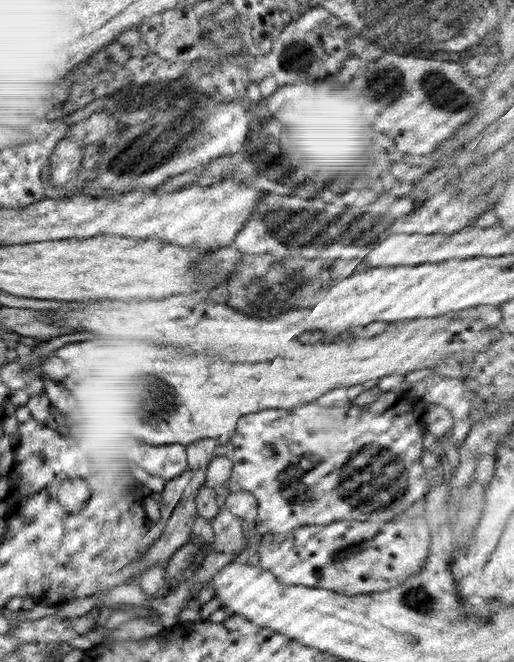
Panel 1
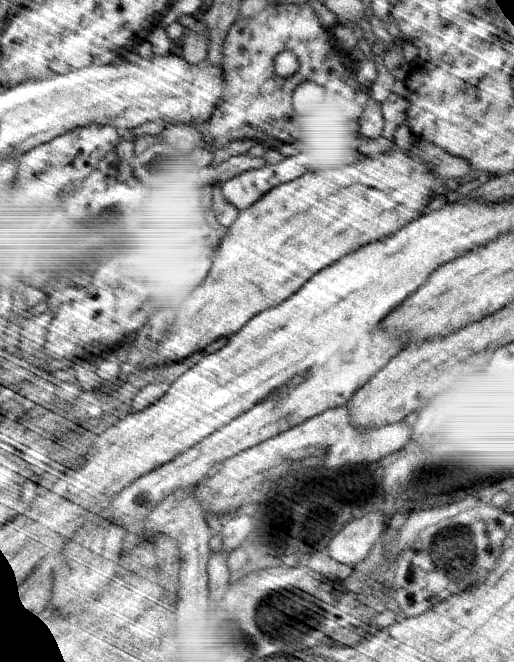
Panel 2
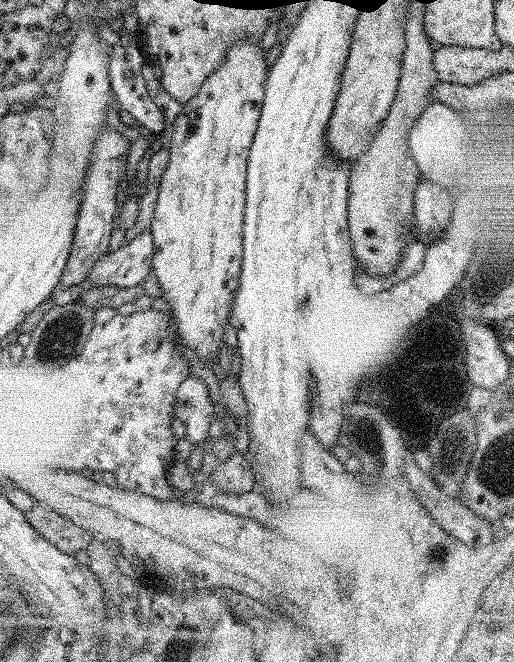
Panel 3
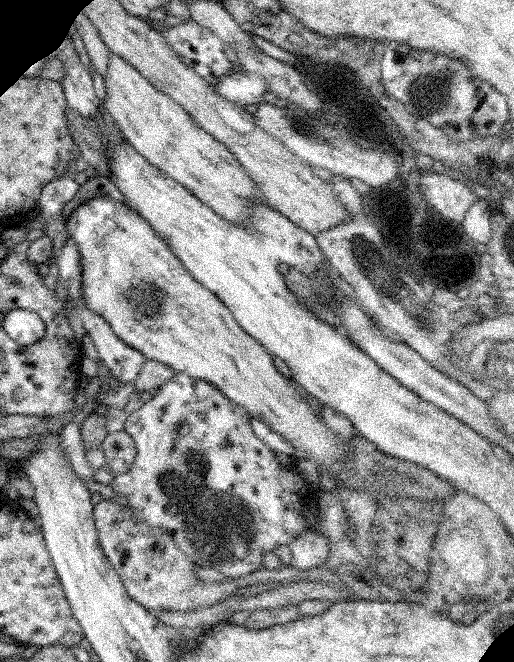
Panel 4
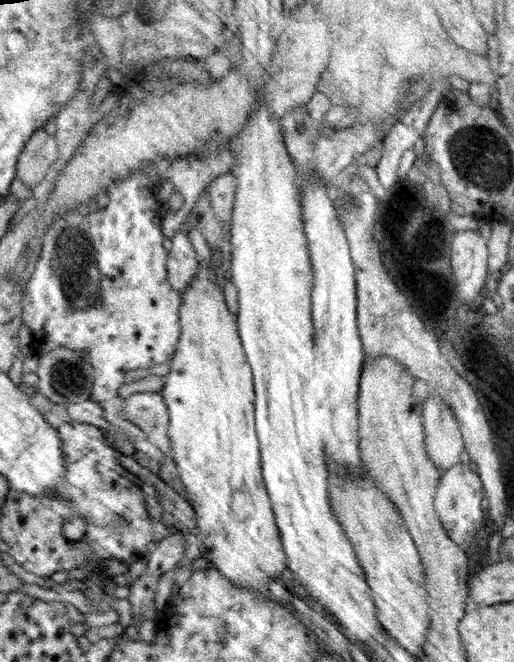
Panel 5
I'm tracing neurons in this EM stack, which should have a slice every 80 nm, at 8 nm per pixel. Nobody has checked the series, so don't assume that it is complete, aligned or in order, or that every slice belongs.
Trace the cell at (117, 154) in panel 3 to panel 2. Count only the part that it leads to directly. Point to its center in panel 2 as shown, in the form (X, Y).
(257, 105)

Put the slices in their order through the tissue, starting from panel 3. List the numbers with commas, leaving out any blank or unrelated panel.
3, 5, 2, 4, 1

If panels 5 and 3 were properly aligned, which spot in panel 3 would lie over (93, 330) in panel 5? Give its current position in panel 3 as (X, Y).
(80, 374)

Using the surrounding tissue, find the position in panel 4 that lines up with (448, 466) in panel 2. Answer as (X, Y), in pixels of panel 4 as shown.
(352, 124)

